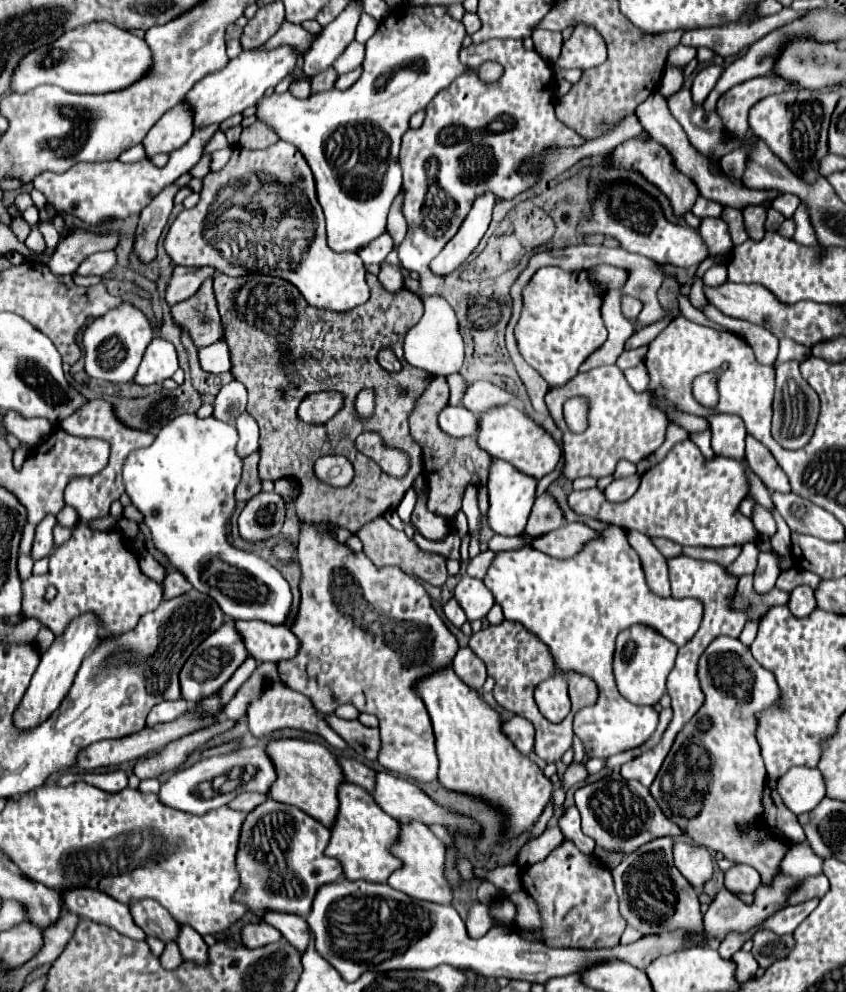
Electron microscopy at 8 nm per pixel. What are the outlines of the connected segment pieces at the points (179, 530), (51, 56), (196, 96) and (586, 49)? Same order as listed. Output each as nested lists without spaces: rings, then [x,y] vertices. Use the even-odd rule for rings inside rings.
[[[179,415],[179,417],[175,417],[173,421],[169,421],[169,423],[159,431],[159,435],[155,437],[155,441],[153,441],[149,447],[137,449],[137,451],[133,451],[133,453],[127,457],[127,461],[125,461],[125,465],[123,465],[123,481],[125,481],[127,495],[131,497],[131,503],[139,509],[139,513],[143,515],[143,523],[145,523],[145,525],[149,527],[149,531],[151,531],[151,537],[153,537],[155,547],[157,547],[157,549],[165,555],[165,559],[193,585],[193,589],[197,589],[197,591],[201,591],[201,593],[213,597],[213,599],[219,603],[219,607],[221,607],[221,611],[225,613],[225,617],[229,617],[229,619],[233,619],[233,621],[235,621],[235,619],[259,619],[259,621],[267,621],[267,623],[273,623],[273,625],[281,625],[281,623],[285,623],[285,619],[287,619],[287,615],[289,615],[289,609],[291,609],[291,601],[293,601],[289,583],[283,579],[283,575],[281,575],[273,565],[269,565],[269,563],[263,561],[261,557],[257,557],[257,555],[253,555],[253,553],[247,553],[247,551],[241,551],[241,549],[235,549],[235,547],[229,543],[229,535],[227,535],[227,525],[231,523],[231,517],[233,517],[233,513],[235,513],[235,489],[237,489],[237,483],[241,481],[241,471],[243,471],[243,459],[237,457],[237,449],[235,449],[237,439],[239,439],[237,429],[235,429],[233,425],[229,425],[229,423],[217,421],[217,419],[213,419],[213,417],[199,419],[197,415]]]
[[[97,21],[63,33],[55,43],[25,55],[13,73],[11,91],[27,93],[39,85],[57,85],[69,93],[111,93],[127,89],[151,69],[153,53],[145,39],[107,21]]]
[[[279,47],[273,51],[243,51],[239,57],[231,59],[229,65],[217,73],[203,77],[185,95],[185,103],[193,111],[193,127],[201,129],[213,123],[223,123],[227,117],[243,113],[243,109],[255,105],[269,87],[275,87],[283,77],[287,77],[297,63],[295,47]]]
[[[577,25],[573,35],[563,41],[563,49],[559,55],[559,67],[563,69],[591,69],[601,65],[607,59],[607,47],[591,25]]]

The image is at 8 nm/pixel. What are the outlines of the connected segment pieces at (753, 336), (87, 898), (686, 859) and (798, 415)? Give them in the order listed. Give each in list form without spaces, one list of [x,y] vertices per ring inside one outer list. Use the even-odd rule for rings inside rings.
[[[707,305],[707,307],[703,309],[703,313],[705,313],[711,321],[715,321],[715,323],[727,327],[731,333],[743,337],[743,339],[751,345],[751,349],[753,349],[753,353],[755,353],[755,357],[757,357],[759,363],[769,365],[769,367],[775,367],[775,361],[777,361],[777,337],[773,337],[767,329],[761,329],[759,325],[753,325],[753,323],[749,323],[749,321],[725,317],[725,315],[723,315],[721,311],[717,311],[713,305]]]
[[[73,889],[73,893],[59,895],[63,899],[63,905],[79,917],[105,923],[131,939],[145,939],[145,933],[133,923],[129,907],[113,901],[113,897],[107,893],[97,893],[97,889]]]
[[[681,835],[673,837],[673,853],[675,853],[675,867],[695,889],[703,887],[703,883],[711,879],[713,857],[705,847],[699,847],[689,837]]]
[[[788,361],[777,366],[775,371],[775,397],[773,397],[773,439],[785,449],[801,449],[813,435],[817,413],[819,413],[819,397],[809,387],[809,383],[801,377],[800,363]]]

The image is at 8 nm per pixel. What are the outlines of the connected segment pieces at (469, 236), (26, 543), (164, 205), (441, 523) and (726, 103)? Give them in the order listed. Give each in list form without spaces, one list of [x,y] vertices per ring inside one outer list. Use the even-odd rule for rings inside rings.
[[[483,193],[473,201],[473,209],[461,223],[461,229],[457,235],[445,245],[445,249],[431,261],[431,271],[437,275],[449,275],[453,269],[457,269],[467,255],[479,245],[481,237],[485,235],[489,223],[491,223],[491,211],[497,203],[497,197],[493,193]]]
[[[27,523],[23,529],[23,534],[20,542],[20,551],[26,555],[30,555],[34,540],[35,527]]]
[[[183,175],[177,183],[171,187],[163,189],[143,211],[139,217],[139,225],[135,231],[135,243],[133,243],[133,253],[141,263],[151,263],[155,259],[155,247],[161,237],[163,227],[167,225],[167,217],[173,209],[173,197],[175,193],[189,183],[191,175]]]
[[[420,475],[415,481],[413,488],[417,495],[417,503],[415,503],[415,511],[413,511],[413,525],[417,527],[417,531],[431,541],[439,541],[449,533],[449,523],[443,517],[437,517],[435,513],[431,513],[427,508],[427,498],[423,495],[423,490],[427,484],[423,475]]]
[[[755,77],[745,81],[743,85],[735,85],[733,89],[725,91],[717,101],[717,113],[725,121],[725,127],[735,137],[741,137],[749,129],[747,115],[757,101],[765,99],[771,93],[795,91],[795,89],[801,89],[801,87],[791,85],[781,77]]]

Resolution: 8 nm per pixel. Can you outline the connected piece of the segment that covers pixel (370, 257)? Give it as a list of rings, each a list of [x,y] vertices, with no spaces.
[[[383,233],[381,237],[377,237],[377,241],[371,241],[369,245],[365,245],[365,249],[359,249],[357,253],[363,259],[363,263],[369,265],[369,263],[383,263],[389,251],[391,251],[391,235]]]

